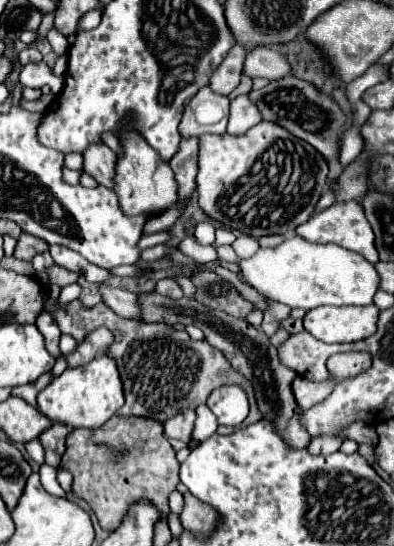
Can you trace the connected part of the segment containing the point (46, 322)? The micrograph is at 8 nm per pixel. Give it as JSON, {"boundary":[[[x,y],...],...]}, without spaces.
{"boundary":[[[41,312],[41,314],[37,316],[35,326],[39,328],[39,332],[41,332],[43,338],[45,338],[45,348],[47,348],[47,352],[51,352],[51,356],[57,360],[57,358],[61,356],[61,350],[59,350],[59,346],[57,346],[61,332],[59,332],[57,324],[51,320],[51,314]]]}

